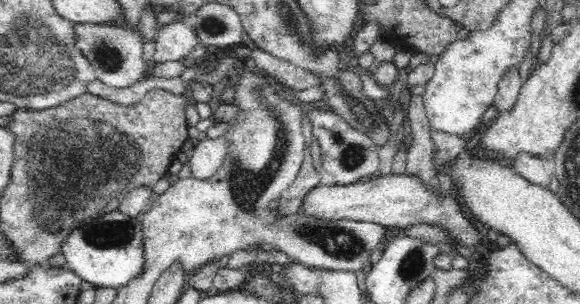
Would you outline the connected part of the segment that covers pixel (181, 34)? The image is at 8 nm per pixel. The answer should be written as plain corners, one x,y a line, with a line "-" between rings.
175,19
162,26
155,34
156,53
150,61
160,64
166,61
180,61
200,44
194,28
184,19

